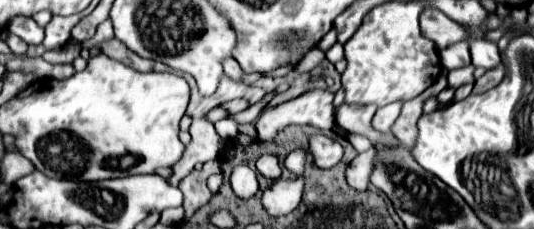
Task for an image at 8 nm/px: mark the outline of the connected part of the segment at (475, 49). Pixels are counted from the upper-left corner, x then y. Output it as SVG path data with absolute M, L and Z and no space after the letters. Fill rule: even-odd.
M477 39L469 47L471 47L471 59L473 59L475 67L483 67L483 69L489 71L489 69L495 69L501 63L499 49L497 49L495 43L485 41L485 39Z

